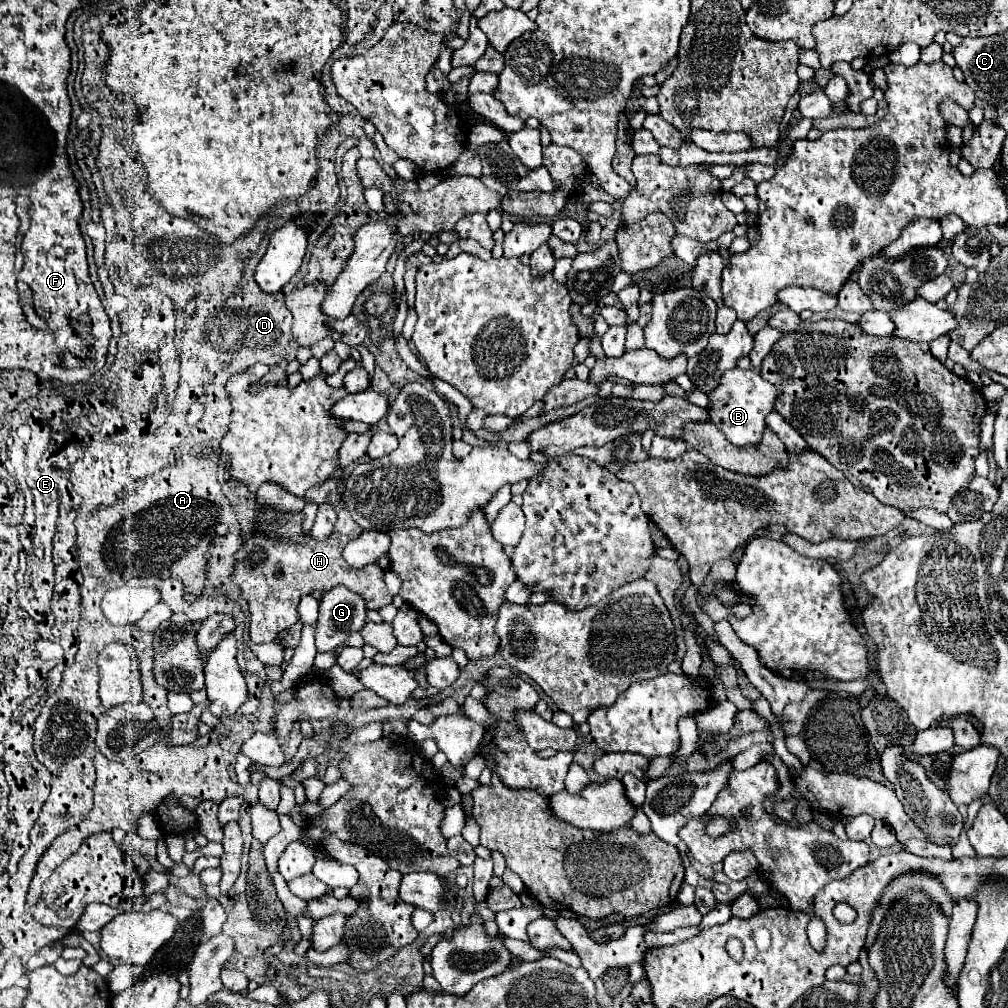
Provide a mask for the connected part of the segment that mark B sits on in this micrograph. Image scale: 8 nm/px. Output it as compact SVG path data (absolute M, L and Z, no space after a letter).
M731 369L719 379L719 387L709 393L709 419L723 431L733 445L755 445L761 441L765 417L775 405L775 387L753 369Z

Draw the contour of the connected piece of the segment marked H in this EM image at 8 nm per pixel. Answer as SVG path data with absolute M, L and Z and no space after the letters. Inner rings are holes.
M257 509L257 535L251 537L237 553L237 565L233 583L243 589L243 597L249 603L249 635L253 643L269 643L277 639L277 633L289 629L299 619L299 597L315 591L327 591L335 585L345 585L349 591L355 591L365 597L369 609L379 609L391 603L393 595L387 591L383 581L383 569L379 565L367 565L363 569L353 569L343 559L343 547L355 539L363 529L351 519L347 509L339 511L335 531L325 541L313 541L305 537L289 537L285 541L285 521L295 521L295 513L277 513L275 509ZM283 571L281 579L277 573Z

